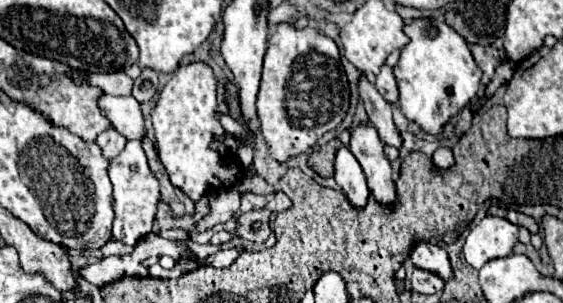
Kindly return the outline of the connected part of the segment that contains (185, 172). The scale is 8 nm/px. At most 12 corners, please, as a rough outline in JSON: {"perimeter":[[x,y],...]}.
{"perimeter":[[183,62],[151,114],[159,158],[191,200],[229,188],[237,162],[209,150],[213,70]]}

